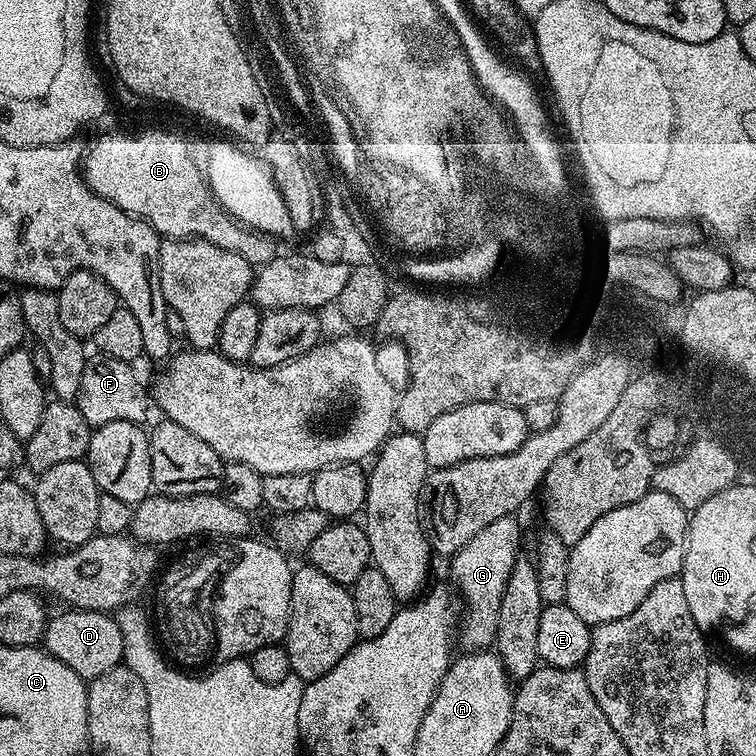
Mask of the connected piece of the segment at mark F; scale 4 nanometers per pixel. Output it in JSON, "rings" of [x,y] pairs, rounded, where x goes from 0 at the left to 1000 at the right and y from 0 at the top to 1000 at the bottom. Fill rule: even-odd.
{"rings":[[[134,470],[132,476],[118,475],[108,489],[108,511],[99,526],[101,540],[123,569],[140,563],[140,558],[172,558],[189,562],[196,550],[198,513],[185,504],[176,483],[168,476]]]}

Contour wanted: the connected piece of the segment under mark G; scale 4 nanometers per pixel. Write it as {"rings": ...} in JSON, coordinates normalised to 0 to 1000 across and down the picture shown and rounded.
{"rings":[[[681,681],[665,683],[639,701],[632,701],[611,728],[595,737],[598,767],[603,771],[602,782],[608,782],[611,795],[611,819],[606,825],[606,852],[615,864],[646,860],[655,853],[656,829],[659,828],[659,802],[664,802],[664,786],[675,765],[675,754],[684,735],[689,734],[688,693]]]}

